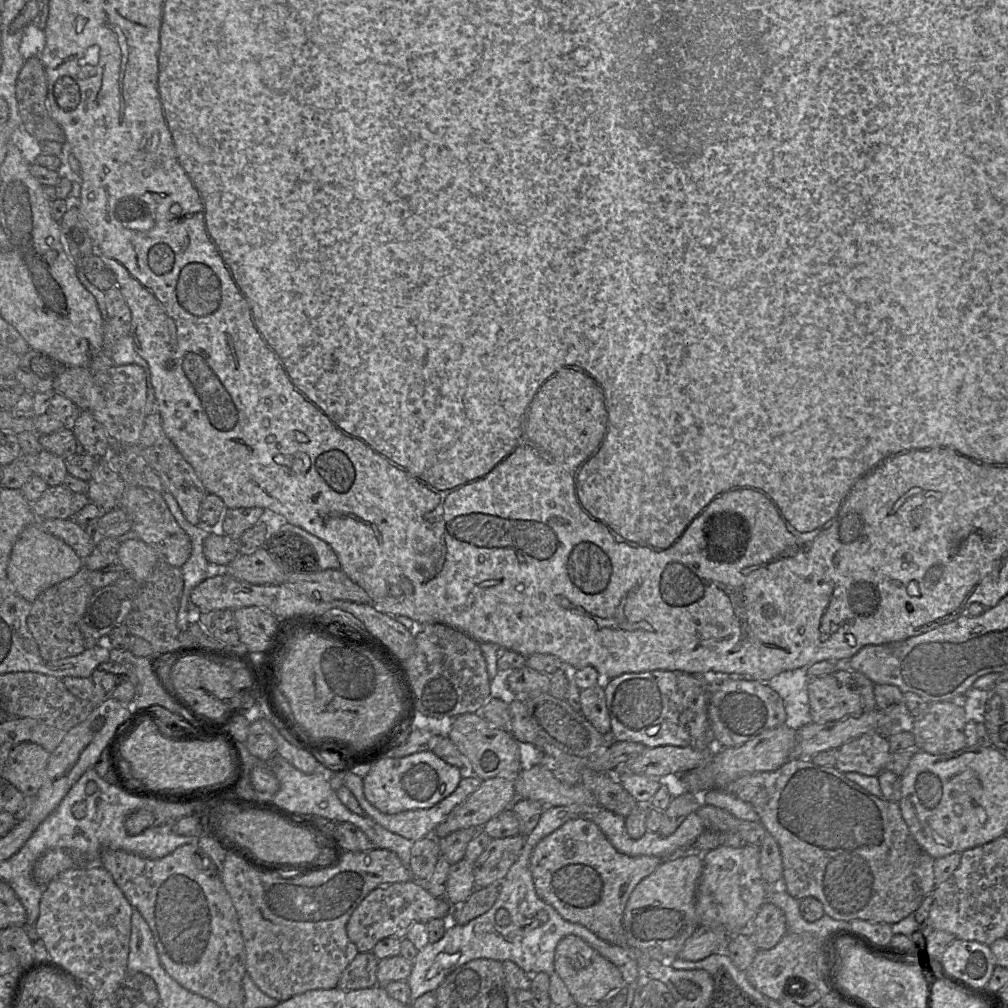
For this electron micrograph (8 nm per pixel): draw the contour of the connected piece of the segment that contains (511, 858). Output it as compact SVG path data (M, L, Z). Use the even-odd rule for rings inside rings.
M516 836L493 839L483 853L473 863L474 884L476 888L501 882L522 850L525 837Z

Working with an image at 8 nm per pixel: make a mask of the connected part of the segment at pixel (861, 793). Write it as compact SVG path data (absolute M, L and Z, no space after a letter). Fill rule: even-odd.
M792 758L775 771L742 775L721 790L749 803L757 812L759 822L778 843L783 865L782 888L797 900L805 897L816 898L822 904L825 915L834 920L850 922L860 919L871 923L894 924L913 914L923 899L931 894L936 887L933 871L935 859L926 853L912 836L901 814L899 803L871 794L858 784L850 781L836 767L818 766L808 758Z

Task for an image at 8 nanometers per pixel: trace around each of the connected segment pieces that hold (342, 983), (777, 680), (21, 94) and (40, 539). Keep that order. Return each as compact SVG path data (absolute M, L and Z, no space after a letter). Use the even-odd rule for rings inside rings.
M372 951L358 952L342 972L337 987L342 990L357 990L377 985L378 961Z
M797 668L765 682L781 697L786 711L784 724L795 731L812 722L808 696L810 679L807 668Z
M39 57L24 62L16 82L18 109L26 131L37 141L66 143L62 128L47 110L47 78Z
M32 524L21 532L12 547L7 576L15 591L33 603L43 591L75 576L82 567L83 560L69 545L38 524Z

